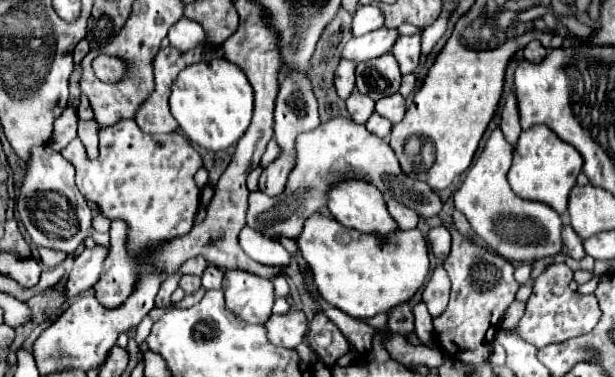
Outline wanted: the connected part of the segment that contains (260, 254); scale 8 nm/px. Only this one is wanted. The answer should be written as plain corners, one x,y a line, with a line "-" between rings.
248,225
242,227
242,231
238,235
238,243
250,259
254,259
262,265
286,267
290,263
290,255
280,243
270,241
268,237
262,237
262,233
256,233

